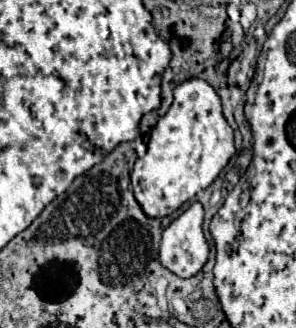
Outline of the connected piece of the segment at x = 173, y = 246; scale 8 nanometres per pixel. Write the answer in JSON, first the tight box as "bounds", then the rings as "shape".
{"bounds":[160,202,210,278],"shape":[[[194,202],[162,234],[160,262],[162,262],[164,268],[168,268],[170,272],[174,272],[180,278],[192,278],[192,276],[196,276],[202,270],[202,266],[206,264],[206,260],[208,260],[210,244],[208,244],[208,240],[204,236],[202,222],[204,222],[204,208],[202,208],[200,202]]]}

